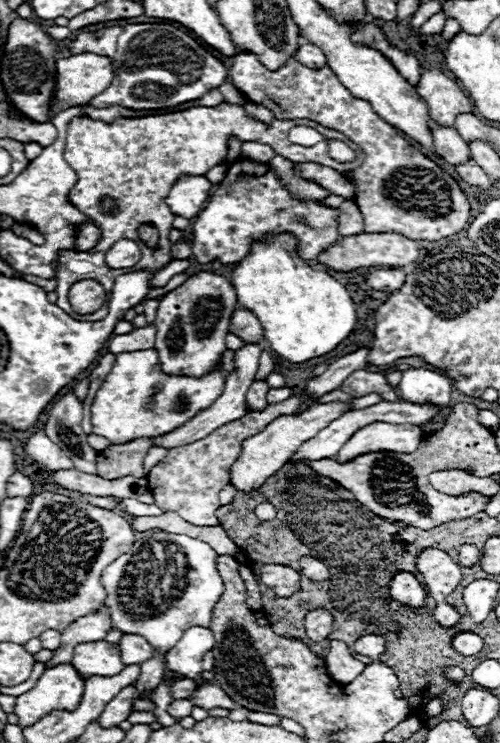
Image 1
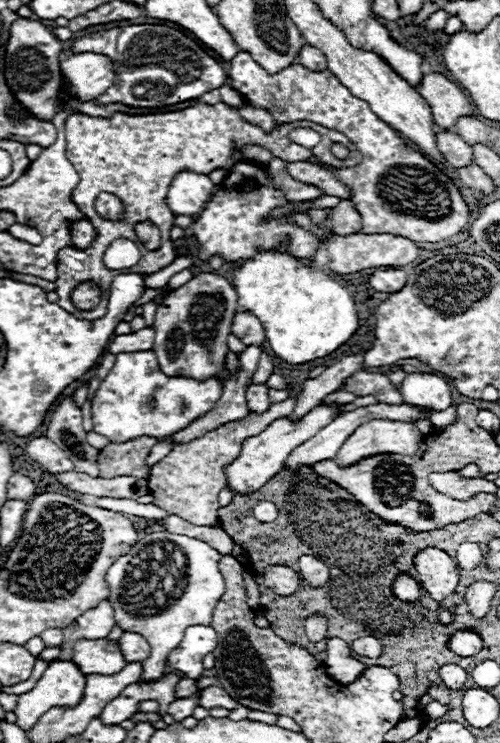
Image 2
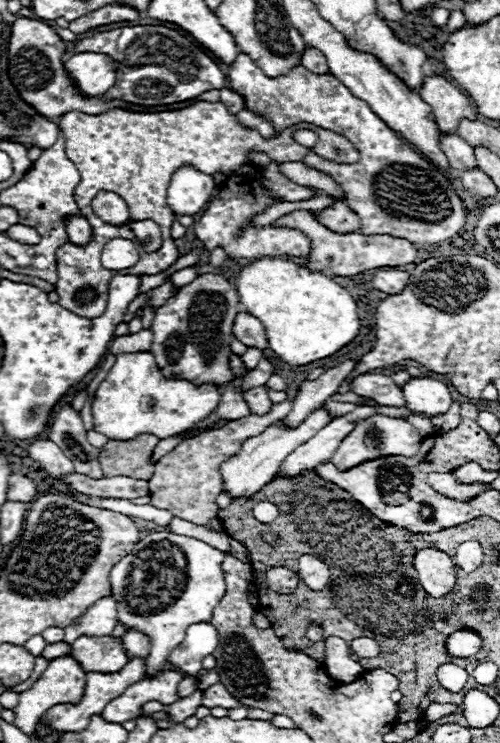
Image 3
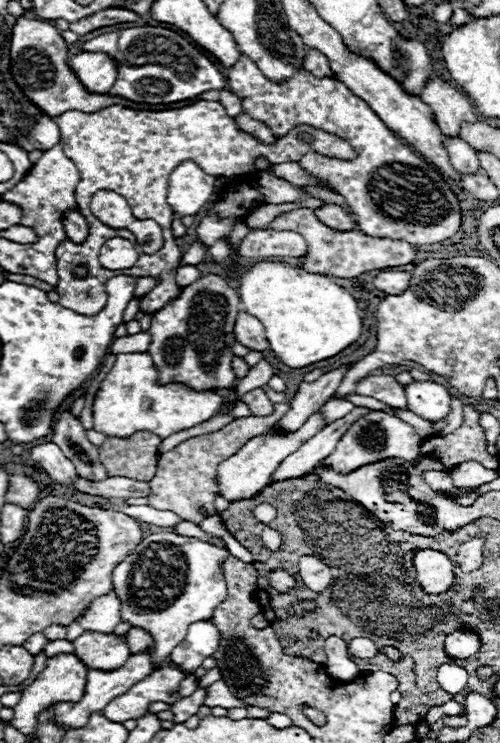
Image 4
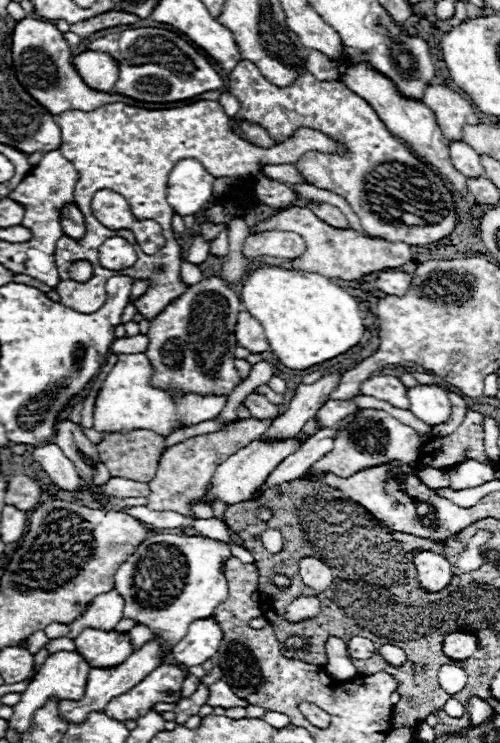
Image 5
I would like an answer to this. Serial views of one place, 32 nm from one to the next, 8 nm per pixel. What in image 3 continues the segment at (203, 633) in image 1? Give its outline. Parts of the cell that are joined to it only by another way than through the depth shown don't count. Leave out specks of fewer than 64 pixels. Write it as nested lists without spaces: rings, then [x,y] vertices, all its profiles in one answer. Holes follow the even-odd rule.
[[[194,624],[186,630],[186,636],[178,648],[168,656],[168,664],[186,676],[198,676],[202,670],[202,658],[212,654],[218,646],[218,632],[212,624]]]

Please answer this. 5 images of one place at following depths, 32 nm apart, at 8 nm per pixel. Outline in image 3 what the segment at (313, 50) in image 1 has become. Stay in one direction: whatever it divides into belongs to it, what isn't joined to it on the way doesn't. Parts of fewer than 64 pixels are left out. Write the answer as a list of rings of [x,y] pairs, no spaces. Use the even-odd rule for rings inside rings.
[[[307,47],[302,54],[300,64],[304,68],[310,68],[310,72],[328,72],[328,64],[326,64],[326,56],[319,52],[318,49]]]

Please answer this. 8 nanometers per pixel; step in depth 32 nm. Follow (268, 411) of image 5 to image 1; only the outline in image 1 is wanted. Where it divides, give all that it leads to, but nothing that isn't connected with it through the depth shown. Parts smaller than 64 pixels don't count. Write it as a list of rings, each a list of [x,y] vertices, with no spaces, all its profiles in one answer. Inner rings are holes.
[[[254,380],[246,392],[246,402],[254,408],[254,410],[264,410],[268,406],[266,402],[266,392],[268,392],[268,384],[266,380]]]

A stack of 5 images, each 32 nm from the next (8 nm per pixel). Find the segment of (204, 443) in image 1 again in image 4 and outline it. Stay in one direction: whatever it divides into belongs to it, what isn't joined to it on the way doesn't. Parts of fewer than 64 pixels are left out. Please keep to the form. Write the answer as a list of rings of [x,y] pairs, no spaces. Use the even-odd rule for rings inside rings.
[[[290,402],[274,404],[274,412],[270,416],[262,416],[262,418],[248,416],[248,418],[232,420],[222,430],[204,434],[204,436],[194,436],[194,438],[178,444],[174,450],[162,454],[156,464],[154,478],[148,482],[150,484],[148,504],[156,510],[170,510],[170,512],[178,514],[182,520],[188,520],[194,524],[200,524],[202,520],[214,516],[216,514],[214,498],[218,496],[218,480],[216,480],[218,464],[224,462],[226,458],[234,456],[242,448],[242,444],[246,444],[246,440],[266,432],[288,410],[290,410]],[[202,510],[206,510],[206,516],[202,514]]]

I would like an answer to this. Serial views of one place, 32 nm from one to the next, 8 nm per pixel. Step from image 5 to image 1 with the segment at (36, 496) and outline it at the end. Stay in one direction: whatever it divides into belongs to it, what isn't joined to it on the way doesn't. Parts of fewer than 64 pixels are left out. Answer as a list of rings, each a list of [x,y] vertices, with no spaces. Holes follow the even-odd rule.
[[[14,472],[6,484],[6,492],[8,496],[30,496],[34,490],[32,480],[28,476],[24,476],[22,472]]]

